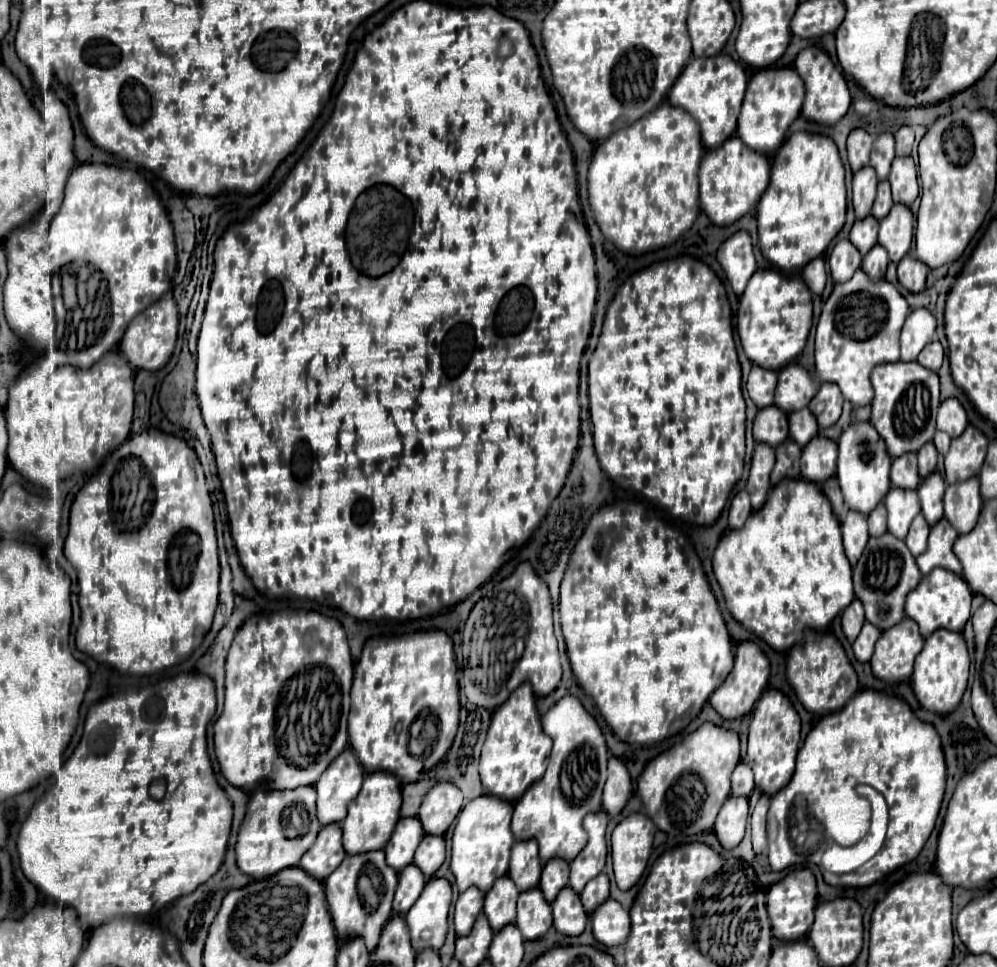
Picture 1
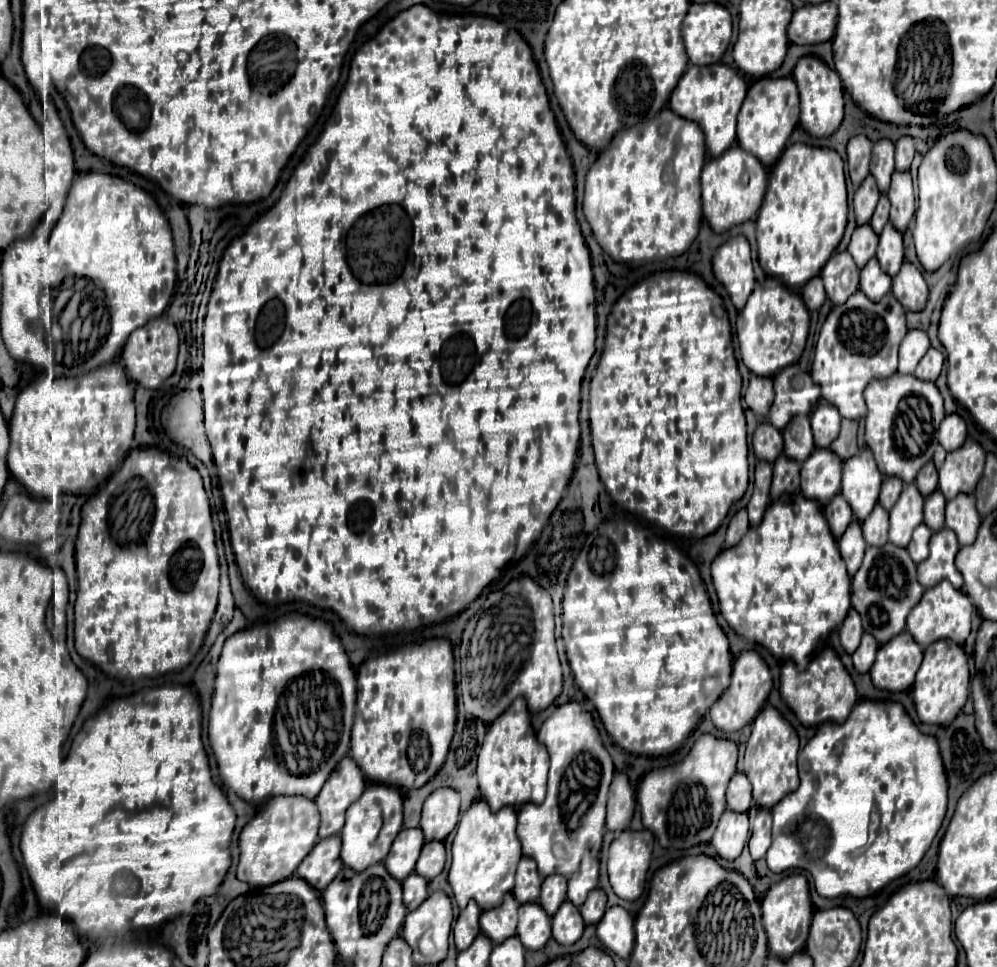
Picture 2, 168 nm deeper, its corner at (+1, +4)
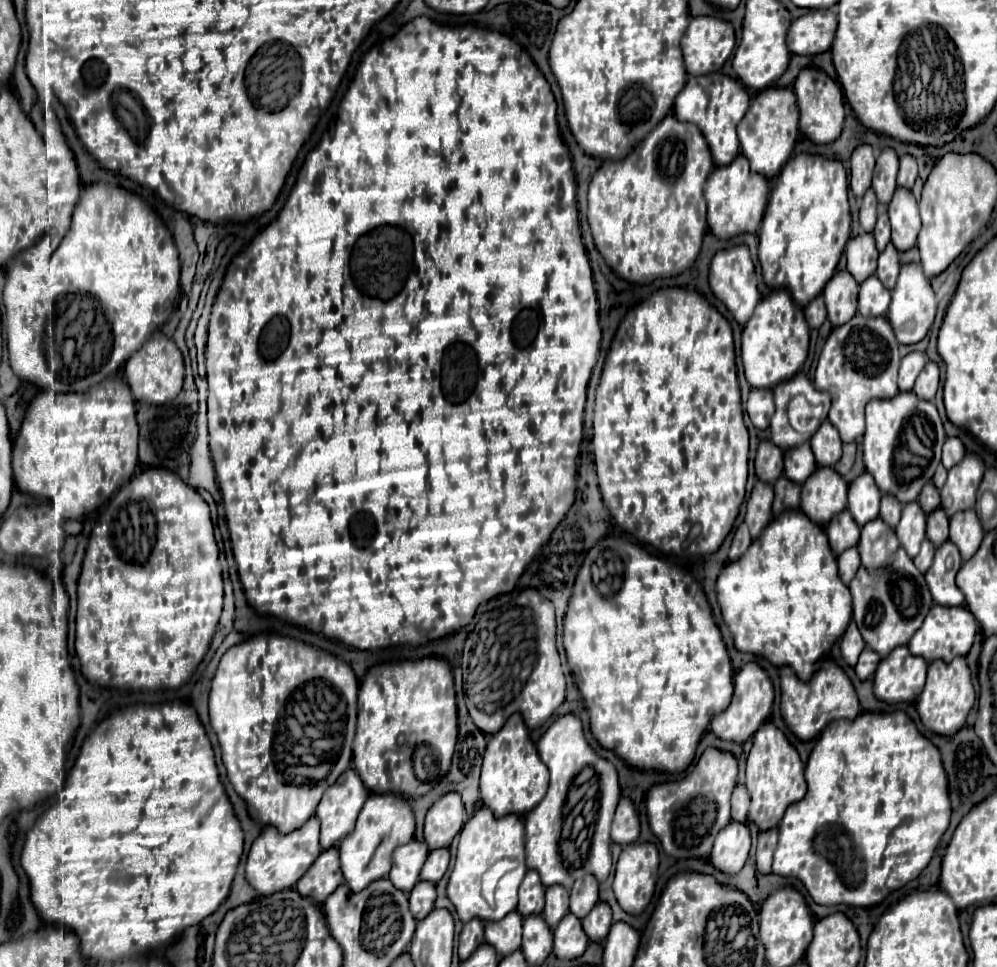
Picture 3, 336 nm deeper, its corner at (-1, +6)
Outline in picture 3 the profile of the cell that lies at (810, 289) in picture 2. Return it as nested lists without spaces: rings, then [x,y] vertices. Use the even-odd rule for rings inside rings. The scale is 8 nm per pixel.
[[[818,296],[814,298],[806,308],[804,308],[804,316],[806,316],[806,322],[810,328],[820,328],[826,320],[826,306],[824,306],[824,298]]]

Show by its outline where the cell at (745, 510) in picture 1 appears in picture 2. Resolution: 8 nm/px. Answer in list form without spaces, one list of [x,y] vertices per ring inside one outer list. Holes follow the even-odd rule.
[[[740,508],[740,510],[732,516],[732,520],[730,520],[730,524],[728,524],[728,532],[726,532],[726,546],[730,548],[730,544],[738,544],[738,540],[748,532],[748,528],[750,528],[748,514],[746,514],[744,508]]]

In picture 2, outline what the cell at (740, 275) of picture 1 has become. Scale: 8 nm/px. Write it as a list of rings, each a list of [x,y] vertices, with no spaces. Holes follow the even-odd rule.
[[[740,234],[724,242],[714,254],[712,268],[716,278],[726,286],[734,306],[742,310],[756,284],[750,258],[750,244],[746,236]]]

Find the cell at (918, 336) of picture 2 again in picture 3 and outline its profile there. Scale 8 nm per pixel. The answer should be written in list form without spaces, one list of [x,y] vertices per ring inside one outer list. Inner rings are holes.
[[[912,352],[908,354],[902,364],[900,364],[900,376],[898,376],[898,388],[902,392],[910,392],[914,382],[916,382],[916,376],[922,372],[924,368],[924,360],[926,356],[920,354],[920,352]]]

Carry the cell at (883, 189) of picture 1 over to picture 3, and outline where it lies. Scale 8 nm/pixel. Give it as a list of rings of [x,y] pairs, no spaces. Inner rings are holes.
[[[880,210],[880,214],[878,214],[878,222],[876,222],[876,228],[874,228],[874,238],[876,238],[876,248],[880,252],[890,242],[890,222],[888,222],[888,214],[884,210]]]

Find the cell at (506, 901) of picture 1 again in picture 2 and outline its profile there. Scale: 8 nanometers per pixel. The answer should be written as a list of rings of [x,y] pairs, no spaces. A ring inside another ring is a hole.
[[[508,892],[504,894],[502,904],[484,910],[480,916],[480,928],[486,936],[490,936],[490,940],[494,944],[498,944],[498,940],[506,940],[506,936],[514,936],[516,934],[516,912],[518,912],[518,900]]]

